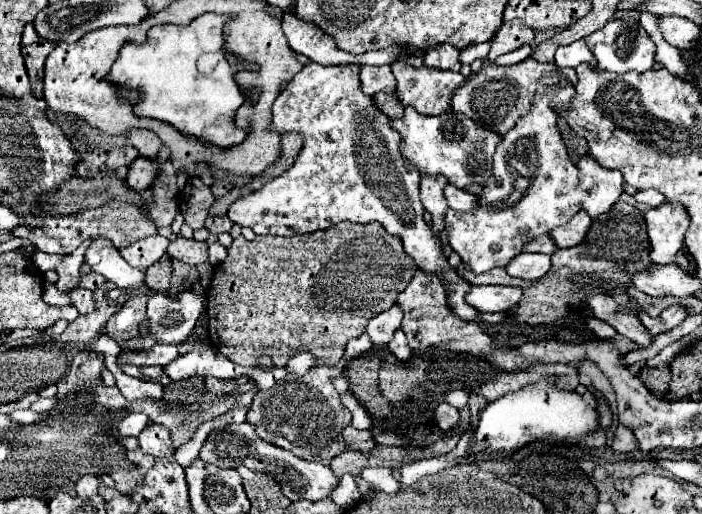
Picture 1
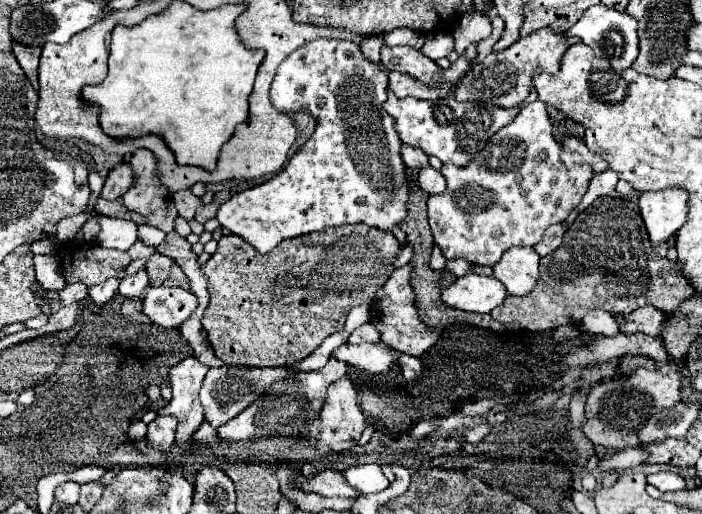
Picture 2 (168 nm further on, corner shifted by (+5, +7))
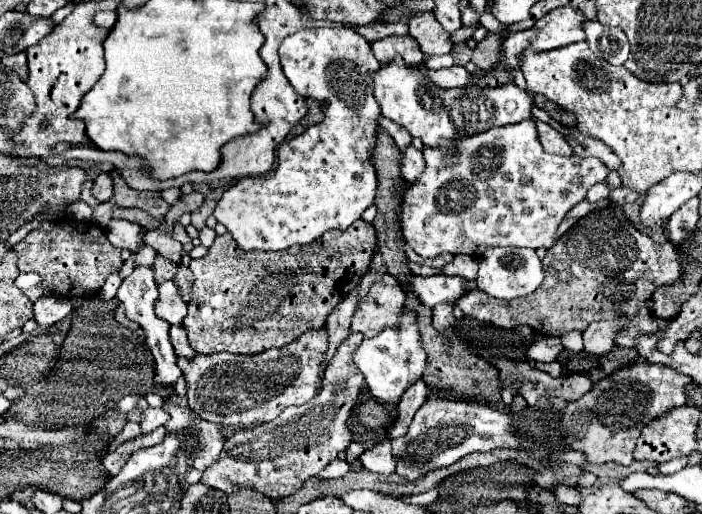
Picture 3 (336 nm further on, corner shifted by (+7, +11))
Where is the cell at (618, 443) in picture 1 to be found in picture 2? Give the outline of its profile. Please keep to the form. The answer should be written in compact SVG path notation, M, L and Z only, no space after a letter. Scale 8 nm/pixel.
M658 363L660 369L648 371L648 369L636 369L628 377L616 377L608 383L602 383L594 387L586 401L586 425L582 431L586 437L596 443L610 449L626 449L636 447L638 437L636 432L643 428L648 419L670 408L680 401L680 373L678 367L670 363Z

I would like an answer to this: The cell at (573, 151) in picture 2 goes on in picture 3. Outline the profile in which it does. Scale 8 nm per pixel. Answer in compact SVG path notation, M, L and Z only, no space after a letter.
M536 121L536 131L540 137L540 145L544 147L546 153L556 153L556 155L572 155L572 147L568 145L568 141L562 137L560 131L556 131L554 127Z

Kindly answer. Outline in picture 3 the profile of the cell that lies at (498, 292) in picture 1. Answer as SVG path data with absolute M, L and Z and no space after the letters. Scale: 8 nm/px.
M412 275L406 285L426 307L434 307L438 303L456 303L466 293L464 289L466 281L448 275L434 275L434 277Z

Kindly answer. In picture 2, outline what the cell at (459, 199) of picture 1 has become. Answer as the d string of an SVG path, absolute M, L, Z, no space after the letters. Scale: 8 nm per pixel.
M424 167L418 173L418 185L428 195L440 195L446 191L446 179L442 177L440 171L436 171L432 167Z

